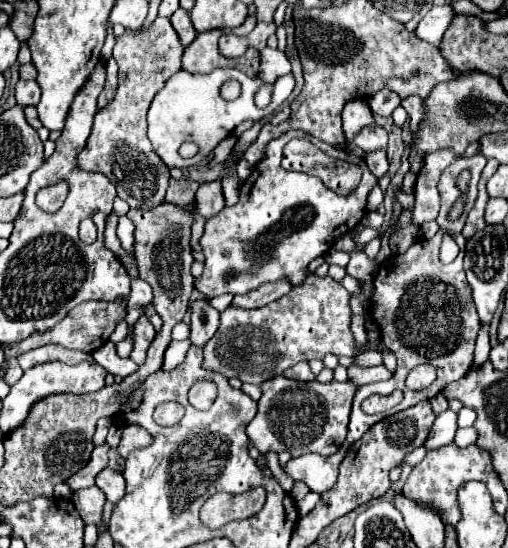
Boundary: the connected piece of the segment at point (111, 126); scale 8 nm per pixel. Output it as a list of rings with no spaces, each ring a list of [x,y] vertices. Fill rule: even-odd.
[[[158,17],[150,29],[141,32],[126,30],[116,39],[112,57],[120,67],[118,91],[112,103],[96,113],[86,149],[78,155],[78,165],[86,171],[106,175],[116,185],[118,197],[130,207],[152,209],[160,205],[166,195],[170,169],[158,159],[146,137],[146,113],[158,87],[180,71],[182,51],[184,47],[172,29],[172,23],[162,17]]]

